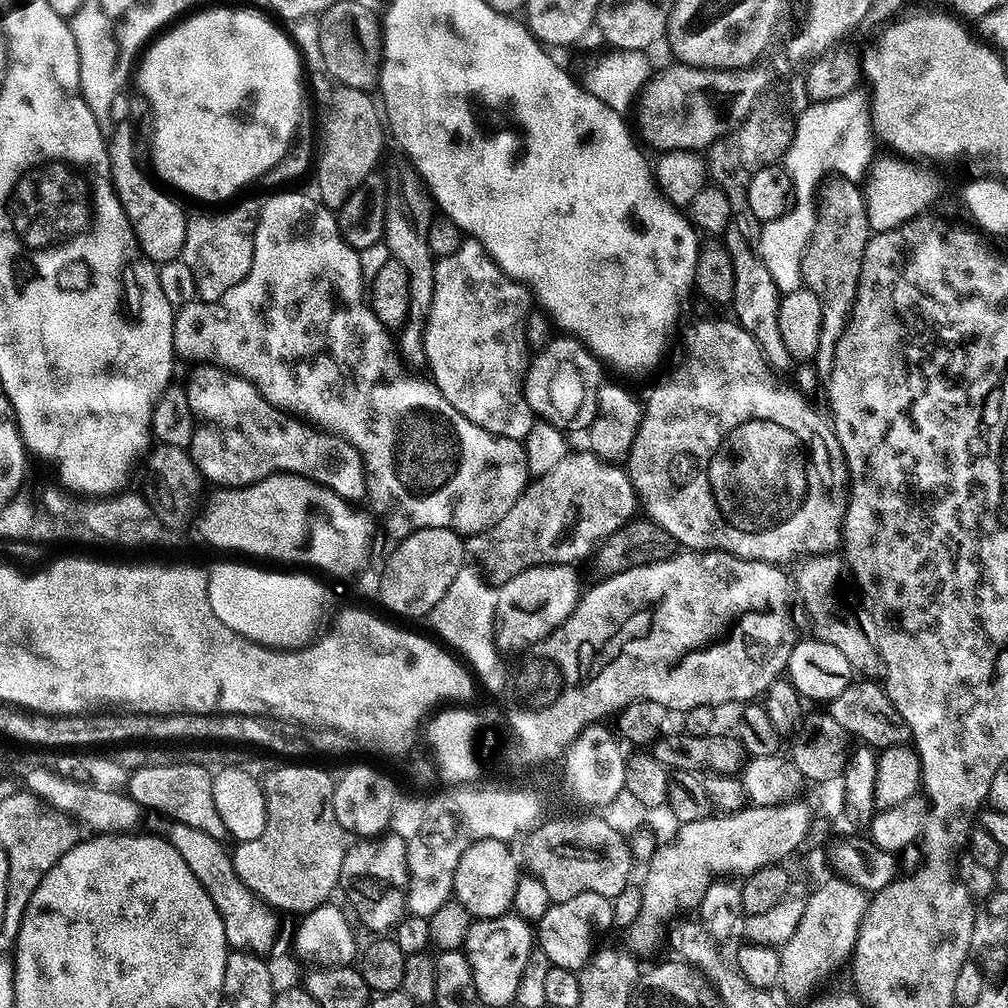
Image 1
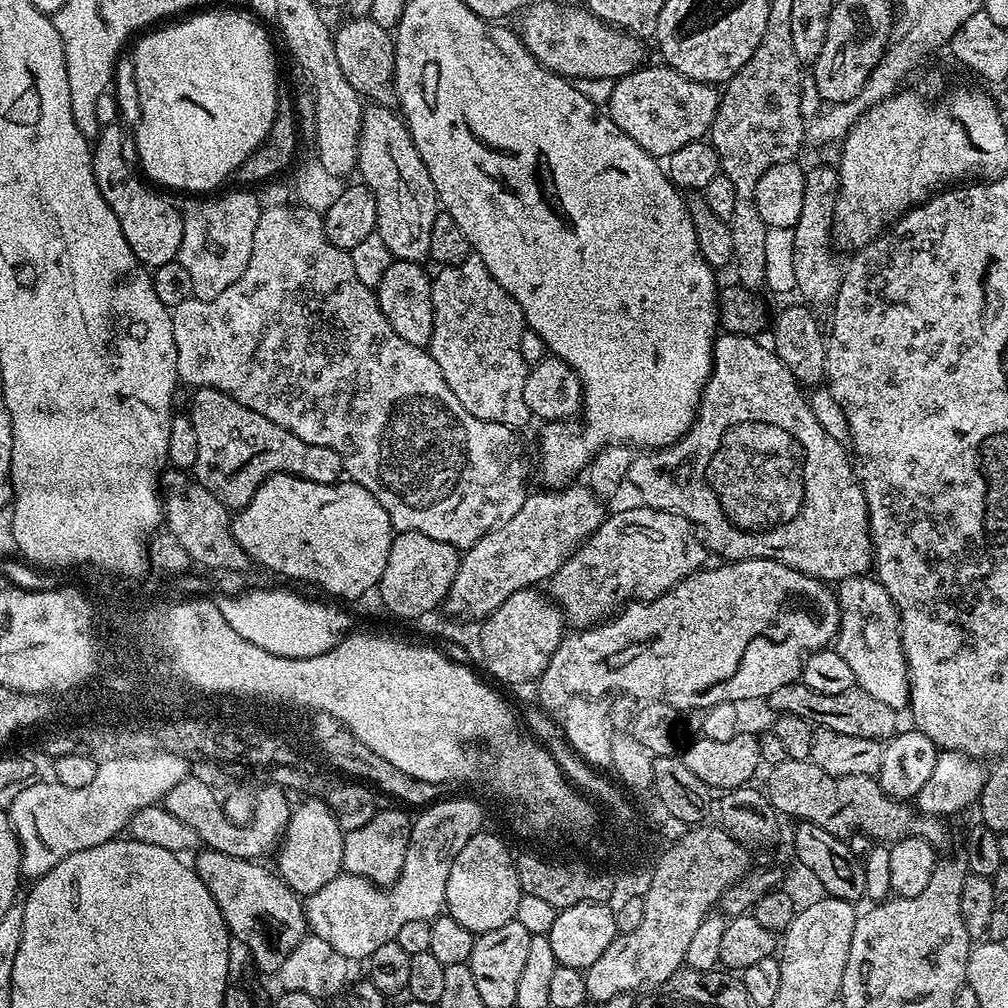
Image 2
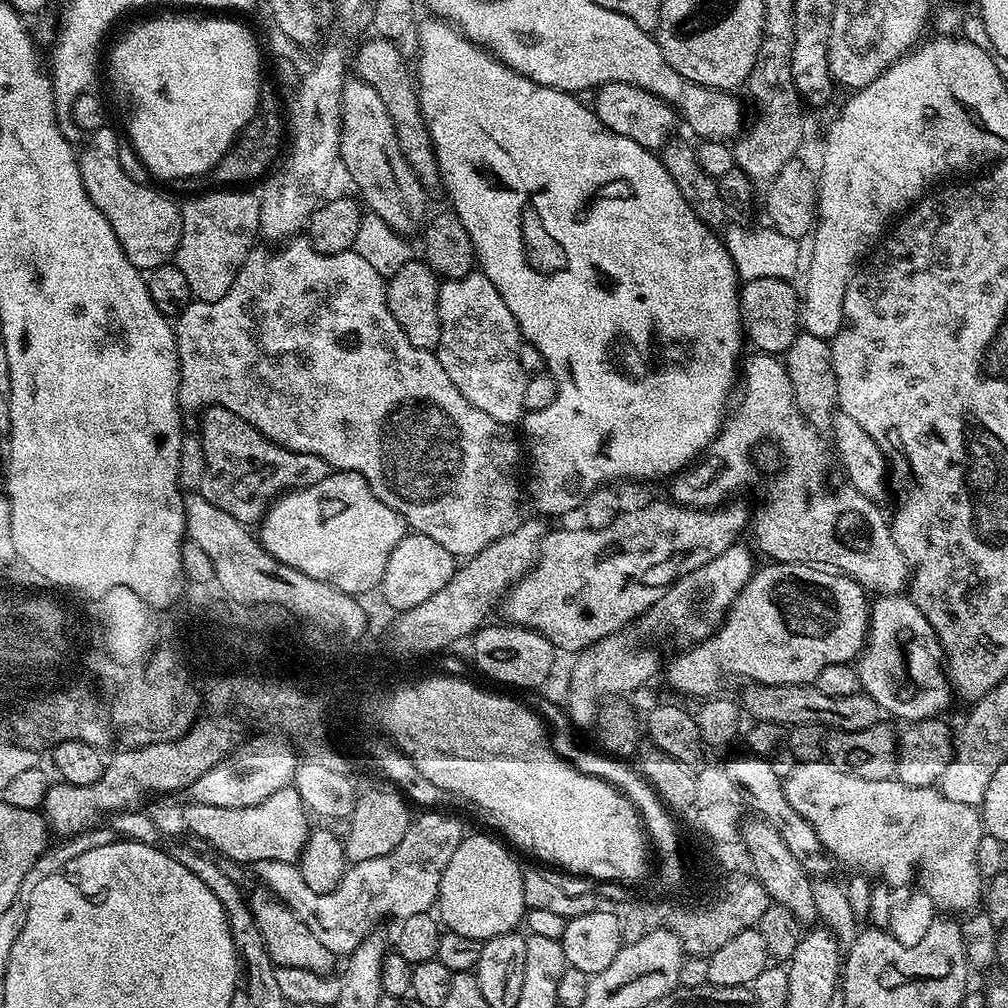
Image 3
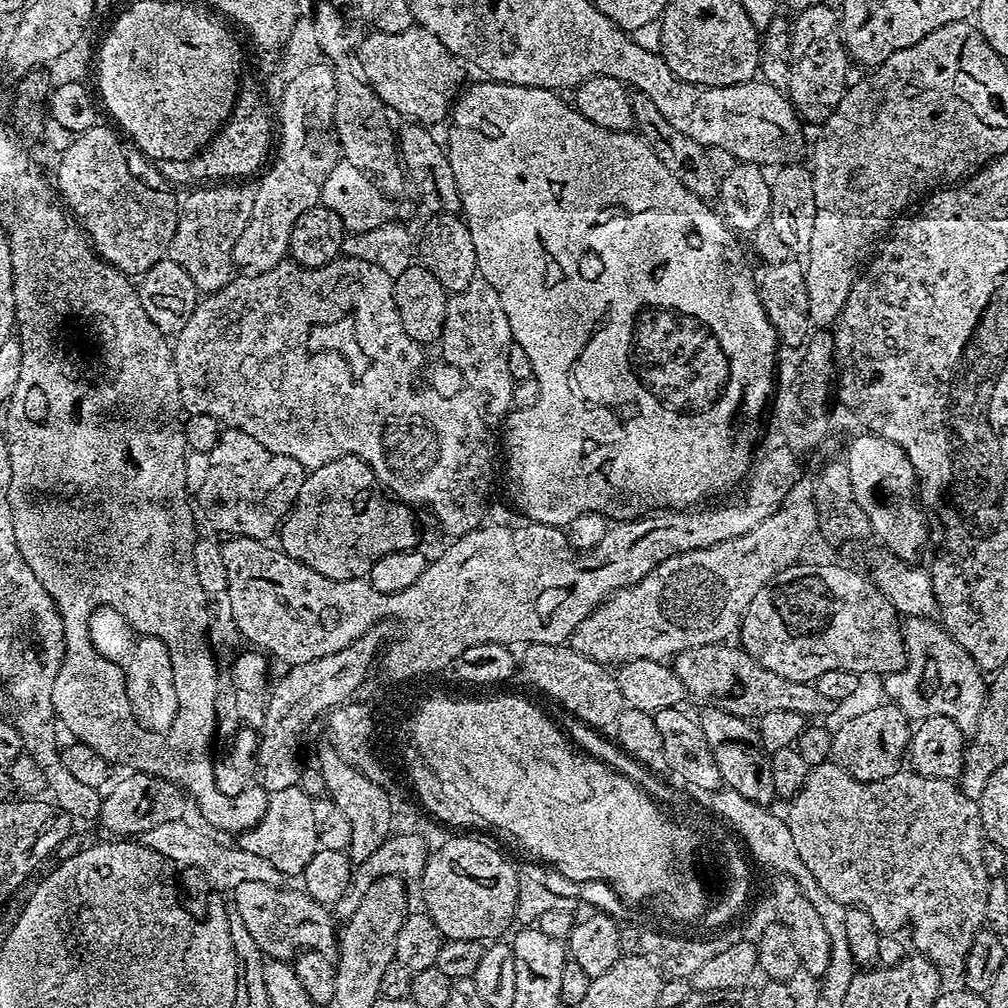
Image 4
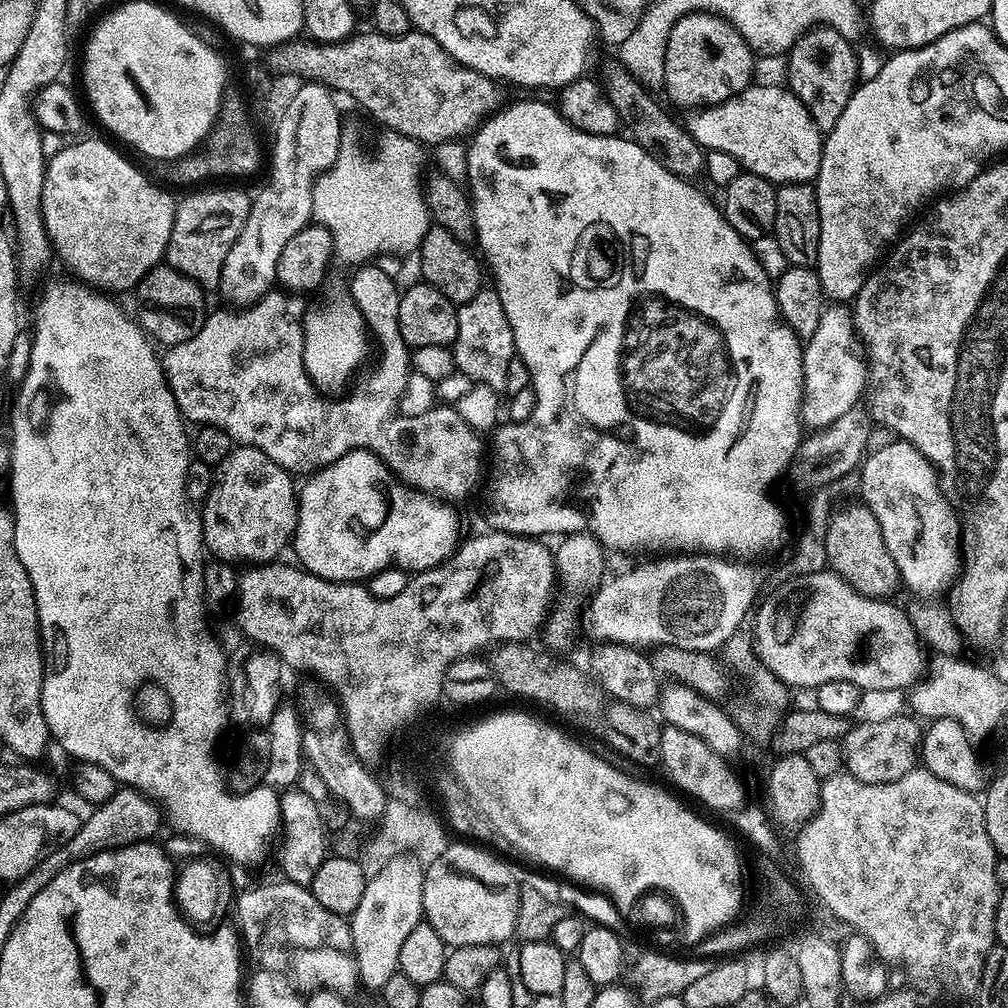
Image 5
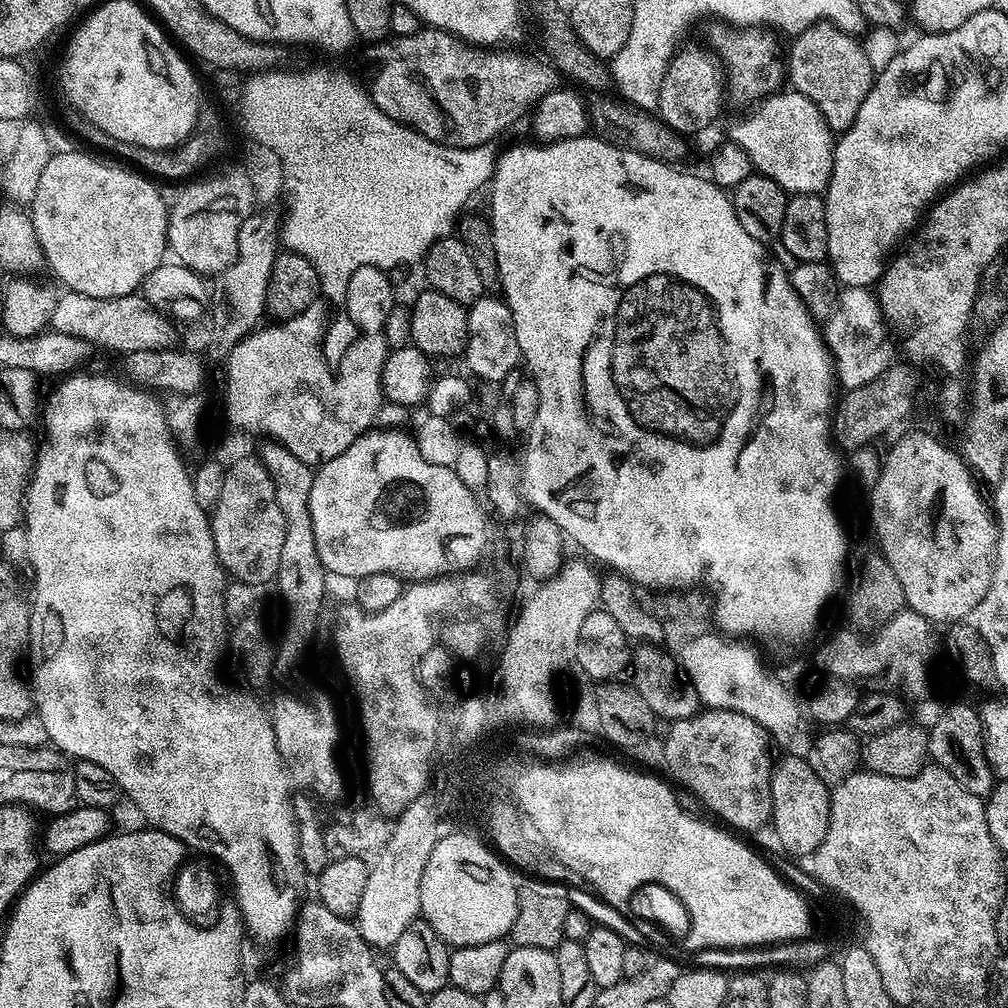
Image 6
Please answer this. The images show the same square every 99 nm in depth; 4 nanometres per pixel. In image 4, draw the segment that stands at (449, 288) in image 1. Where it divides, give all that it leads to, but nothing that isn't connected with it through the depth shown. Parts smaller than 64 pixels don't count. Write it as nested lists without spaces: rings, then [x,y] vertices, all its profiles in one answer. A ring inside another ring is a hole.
[[[477,279],[466,290],[448,297],[444,333],[438,348],[444,351],[444,360],[473,388],[488,399],[489,417],[503,418],[513,411],[510,378],[510,346],[513,344],[510,321],[502,310],[502,298],[494,286]]]

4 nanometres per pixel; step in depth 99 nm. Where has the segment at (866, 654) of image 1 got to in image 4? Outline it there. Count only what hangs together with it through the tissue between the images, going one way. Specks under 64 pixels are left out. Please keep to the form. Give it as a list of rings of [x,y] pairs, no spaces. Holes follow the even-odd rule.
[[[913,616],[907,617],[903,621],[902,631],[904,649],[908,652],[908,663],[900,671],[883,677],[884,692],[888,695],[885,697],[891,703],[896,704],[898,710],[902,710],[902,714],[908,716],[909,721],[919,722],[926,718],[945,716],[950,718],[950,722],[958,722],[958,726],[966,734],[974,733],[985,701],[988,699],[989,685],[986,682],[984,684],[985,673],[981,672],[980,667],[974,662],[974,658],[970,654],[966,654],[966,650],[962,650],[962,646],[958,646],[958,642],[954,642],[954,638],[933,619],[922,620]]]

